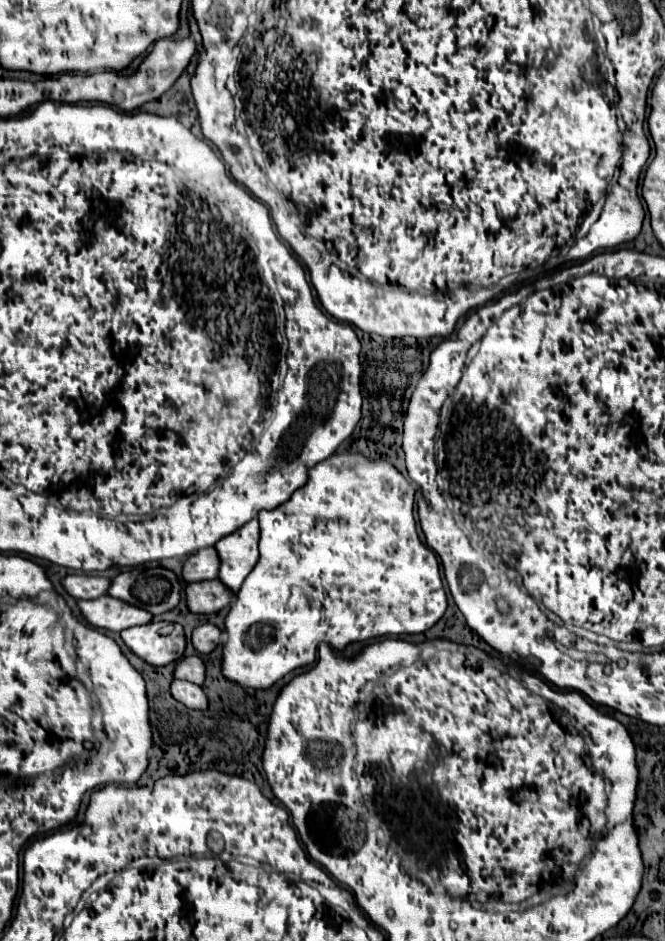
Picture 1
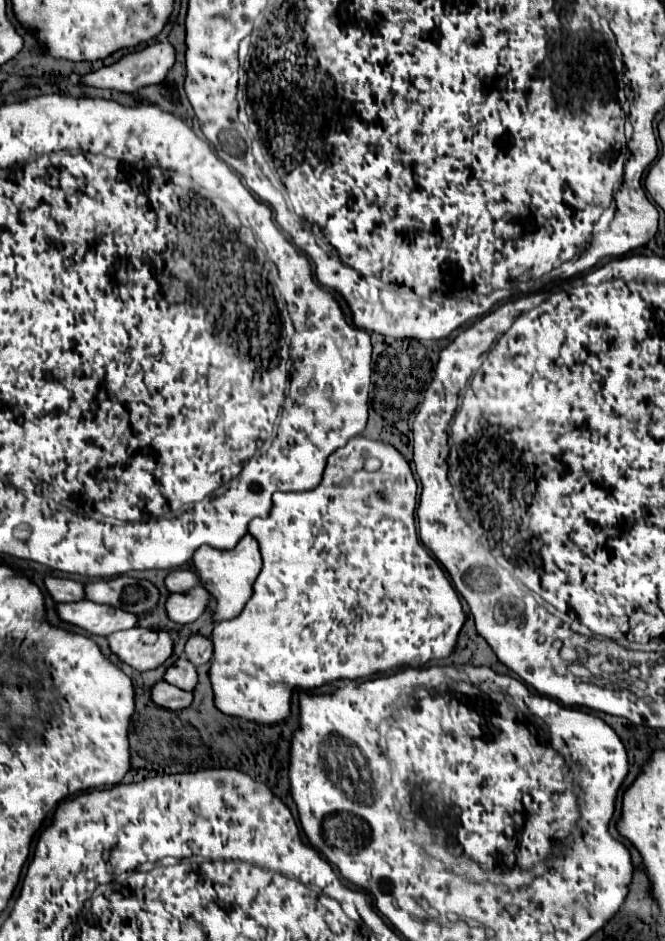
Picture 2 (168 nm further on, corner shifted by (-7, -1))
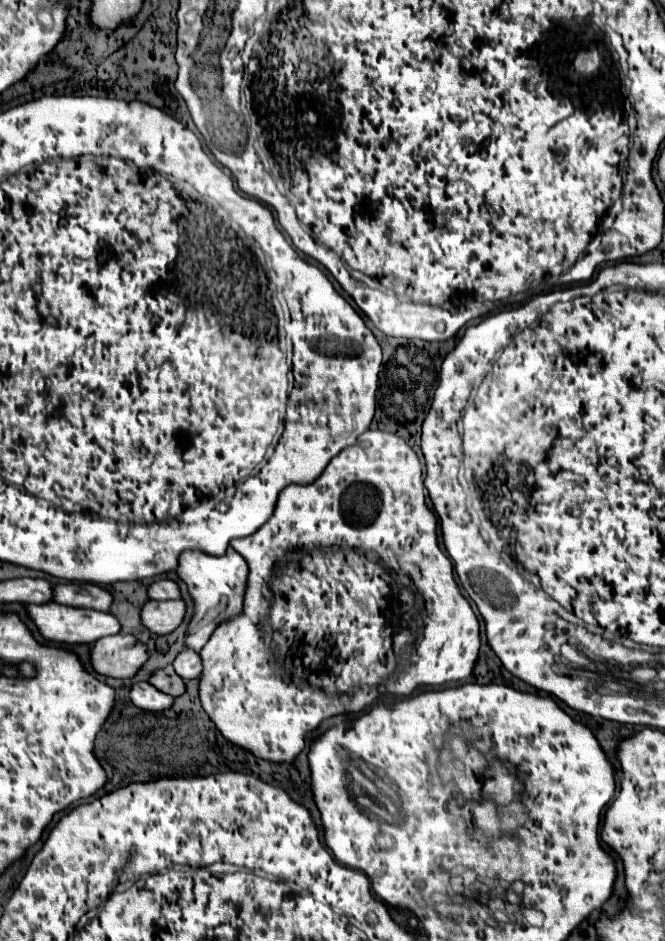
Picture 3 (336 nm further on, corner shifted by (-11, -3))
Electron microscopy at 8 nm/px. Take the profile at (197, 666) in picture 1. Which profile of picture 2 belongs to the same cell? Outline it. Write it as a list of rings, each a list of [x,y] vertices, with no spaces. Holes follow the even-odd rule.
[[[179,658],[165,672],[165,682],[183,690],[193,690],[197,686],[197,670],[187,658]]]

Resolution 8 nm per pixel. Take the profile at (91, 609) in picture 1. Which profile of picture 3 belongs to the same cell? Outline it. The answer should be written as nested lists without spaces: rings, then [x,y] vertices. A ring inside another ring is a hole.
[[[29,604],[25,606],[25,612],[45,640],[59,642],[59,644],[93,644],[103,636],[111,636],[119,632],[119,624],[115,624],[115,616],[107,616],[107,612],[97,612],[89,608],[67,608],[61,604],[39,604],[39,606]]]

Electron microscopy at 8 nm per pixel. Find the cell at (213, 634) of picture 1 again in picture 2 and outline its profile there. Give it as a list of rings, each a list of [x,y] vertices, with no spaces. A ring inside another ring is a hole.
[[[193,634],[187,640],[185,654],[195,666],[201,666],[201,664],[209,662],[213,658],[213,642],[211,642],[211,638],[207,638],[203,634]]]

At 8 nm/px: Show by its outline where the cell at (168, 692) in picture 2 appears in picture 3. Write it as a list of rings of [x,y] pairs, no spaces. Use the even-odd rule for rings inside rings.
[[[137,682],[131,686],[129,692],[131,702],[141,708],[141,710],[151,710],[151,712],[159,712],[163,708],[169,708],[171,702],[175,700],[173,696],[163,696],[163,692],[151,688],[149,682]]]

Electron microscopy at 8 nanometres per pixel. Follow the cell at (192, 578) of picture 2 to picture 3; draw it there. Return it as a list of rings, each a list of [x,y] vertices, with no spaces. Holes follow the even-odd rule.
[[[157,580],[147,588],[149,600],[177,600],[181,598],[179,586],[173,580]]]

